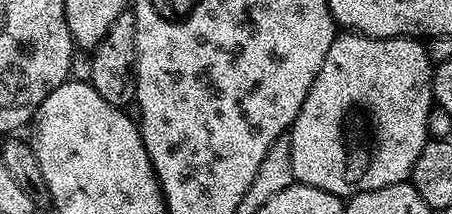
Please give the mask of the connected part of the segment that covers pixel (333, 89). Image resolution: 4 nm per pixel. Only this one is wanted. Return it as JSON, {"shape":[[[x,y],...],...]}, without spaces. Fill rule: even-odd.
{"shape":[[[340,33],[330,45],[330,53],[326,53],[326,61],[322,61],[322,69],[318,69],[318,77],[314,77],[314,85],[310,85],[310,93],[306,93],[306,101],[302,101],[302,109],[292,122],[290,138],[292,141],[292,178],[295,182],[305,183],[323,191],[329,191],[341,197],[351,197],[363,191],[382,189],[386,185],[405,182],[414,169],[414,161],[418,161],[418,153],[428,144],[428,118],[434,106],[432,98],[432,72],[434,70],[430,51],[421,40],[415,37],[407,39],[375,39],[359,33]]]}

